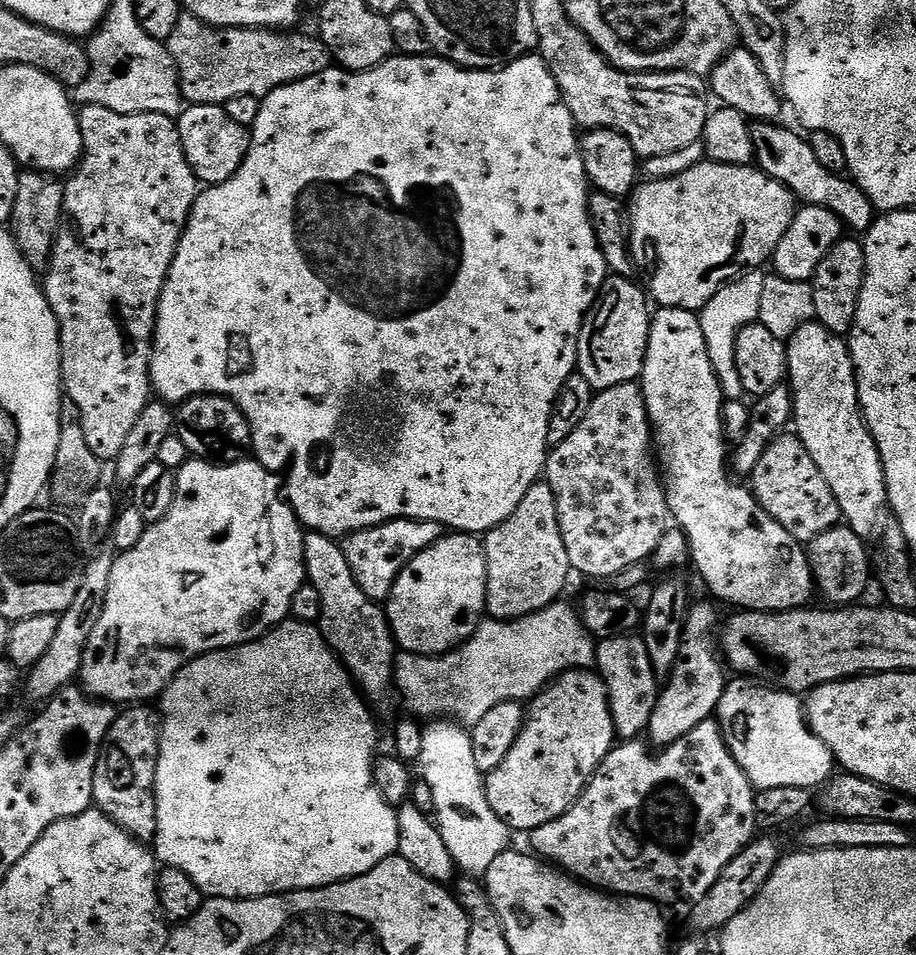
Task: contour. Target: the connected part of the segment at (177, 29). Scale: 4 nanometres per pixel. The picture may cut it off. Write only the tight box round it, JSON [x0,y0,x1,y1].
[166,14,330,105]

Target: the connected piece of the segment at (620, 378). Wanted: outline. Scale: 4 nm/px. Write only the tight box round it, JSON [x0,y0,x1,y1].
[576,276,652,390]

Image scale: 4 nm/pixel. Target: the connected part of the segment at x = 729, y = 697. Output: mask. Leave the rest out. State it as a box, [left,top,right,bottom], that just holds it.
[715,678,834,790]

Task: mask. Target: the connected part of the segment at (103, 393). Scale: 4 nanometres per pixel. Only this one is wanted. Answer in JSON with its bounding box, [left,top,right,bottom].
[42,104,198,462]

